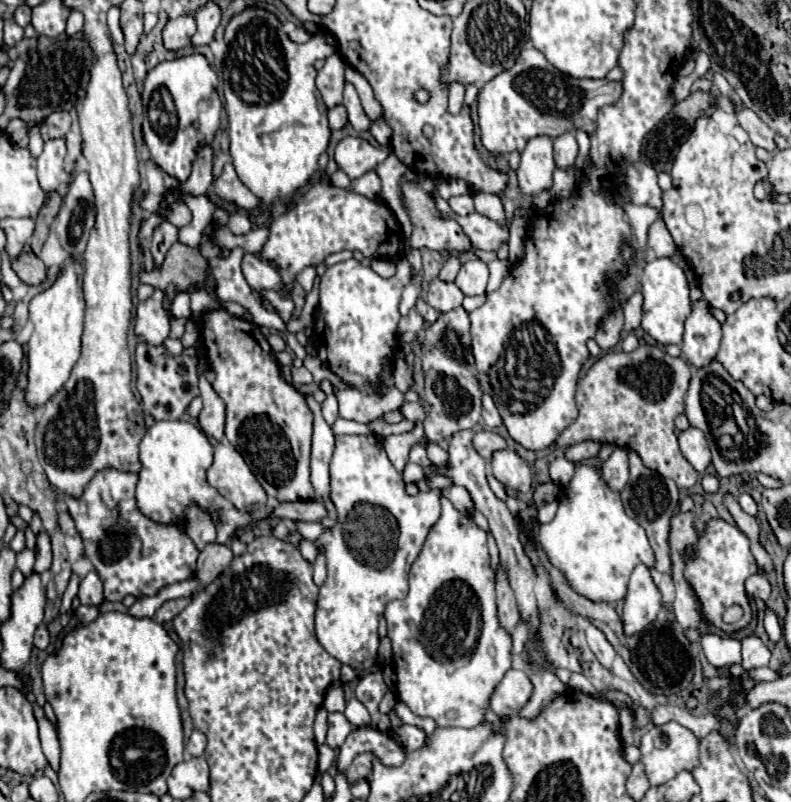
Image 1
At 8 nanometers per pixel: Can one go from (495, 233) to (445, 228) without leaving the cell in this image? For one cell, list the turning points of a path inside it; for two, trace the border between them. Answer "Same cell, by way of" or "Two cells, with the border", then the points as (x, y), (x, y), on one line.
Two cells, with the border (449, 218), (455, 219), (462, 226), (467, 238), (471, 240), (471, 244), (475, 248), (497, 252)

